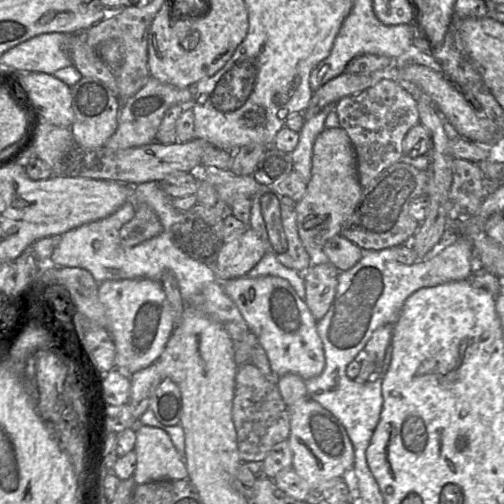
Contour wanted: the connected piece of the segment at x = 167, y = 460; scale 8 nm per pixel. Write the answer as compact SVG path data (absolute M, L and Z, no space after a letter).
M138 422L134 451L136 467L132 477L137 485L188 478L186 466L164 430Z

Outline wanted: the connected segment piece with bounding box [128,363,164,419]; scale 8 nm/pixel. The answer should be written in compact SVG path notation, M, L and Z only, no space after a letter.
M154 363L130 376L131 388L128 404L136 419L139 419L149 408L150 399L162 379L164 378Z

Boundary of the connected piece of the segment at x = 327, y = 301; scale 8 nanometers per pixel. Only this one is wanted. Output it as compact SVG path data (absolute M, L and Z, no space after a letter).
M328 261L313 264L304 272L304 302L317 321L326 314L334 300L339 273Z

